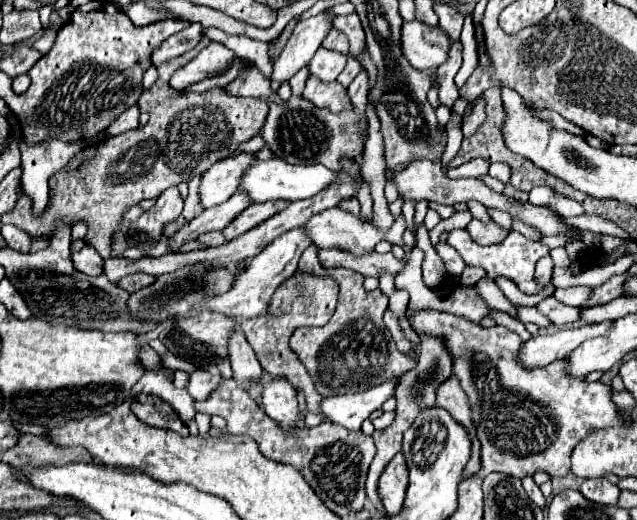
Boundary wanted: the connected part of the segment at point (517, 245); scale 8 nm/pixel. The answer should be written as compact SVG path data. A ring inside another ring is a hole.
M452 230L450 236L448 236L448 244L462 256L462 260L464 260L468 266L480 266L480 268L484 268L490 278L504 276L504 278L512 280L512 282L514 282L522 292L526 292L526 294L536 294L536 292L540 292L540 286L534 282L534 268L536 268L536 262L538 262L542 256L548 256L548 252L550 252L550 248L544 246L542 242L536 244L536 242L526 240L524 236L510 234L510 236L506 236L506 240L504 240L502 244L480 246L480 244L474 244L474 240L472 240L470 234L468 234L468 230Z

